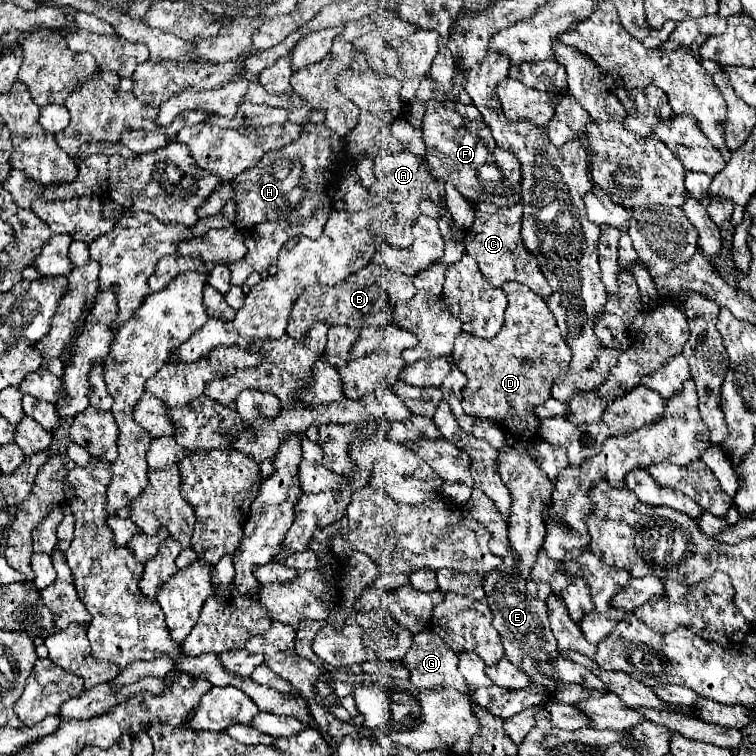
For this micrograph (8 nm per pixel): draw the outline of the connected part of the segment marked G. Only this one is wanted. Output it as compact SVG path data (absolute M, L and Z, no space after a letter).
M422 630L414 634L414 642L402 664L410 670L410 682L416 688L436 688L440 684L448 684L460 688L460 692L468 692L466 680L458 672L458 656L448 644L436 634Z

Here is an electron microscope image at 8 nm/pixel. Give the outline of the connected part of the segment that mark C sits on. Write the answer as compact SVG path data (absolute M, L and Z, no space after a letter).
M482 202L480 208L476 208L474 224L464 234L466 252L476 258L482 276L490 284L506 284L510 280L516 280L516 282L528 286L532 292L546 298L552 294L550 286L538 266L538 260L532 256L532 252L528 252L524 248L520 228L522 228L522 204L520 202L514 206L508 206L508 208L498 208L496 204Z

